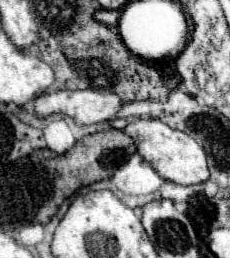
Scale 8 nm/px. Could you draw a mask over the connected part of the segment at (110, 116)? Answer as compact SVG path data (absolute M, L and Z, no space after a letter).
M60 90L60 92L46 92L34 100L34 114L50 116L50 114L66 114L76 120L76 124L98 124L106 120L114 120L118 110L122 108L122 98L114 92L104 90Z

